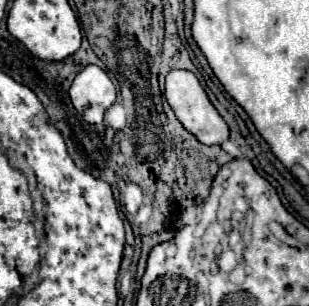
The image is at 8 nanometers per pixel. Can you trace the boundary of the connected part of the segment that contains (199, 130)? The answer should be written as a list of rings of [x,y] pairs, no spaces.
[[[172,70],[166,76],[166,100],[170,108],[174,110],[176,118],[182,122],[182,126],[192,132],[202,144],[222,144],[230,138],[230,128],[224,122],[224,118],[218,114],[218,110],[212,106],[206,90],[198,82],[198,78],[190,70]]]

